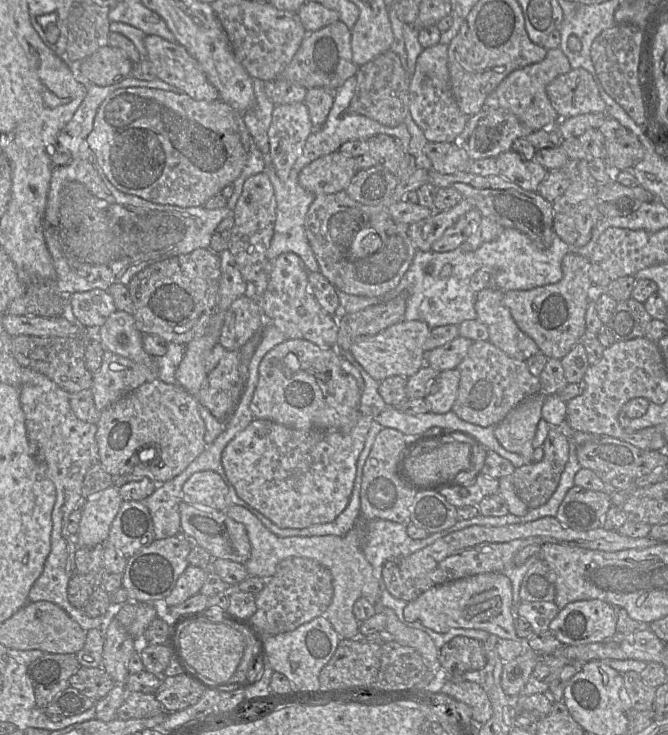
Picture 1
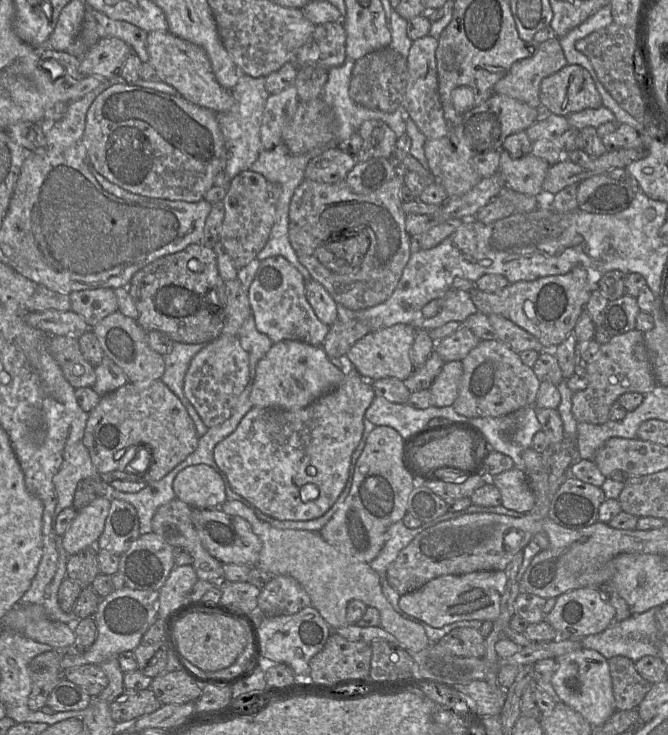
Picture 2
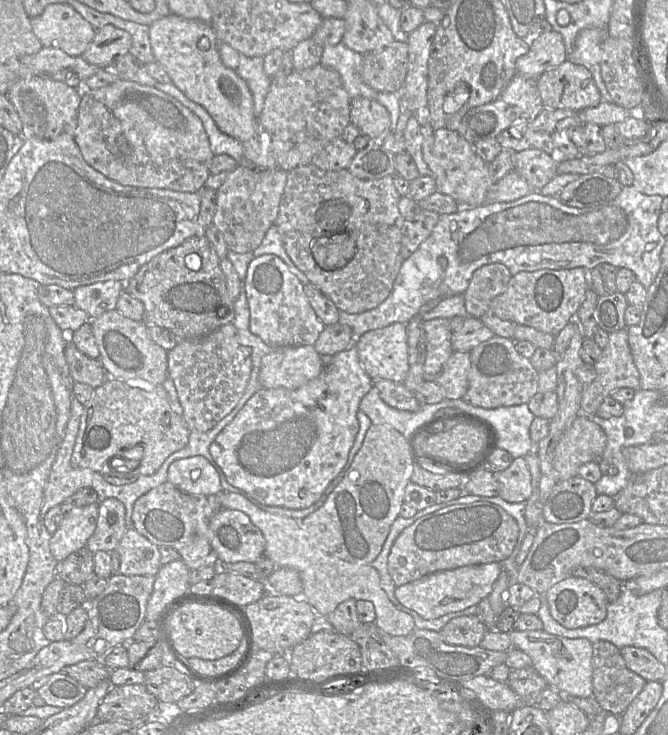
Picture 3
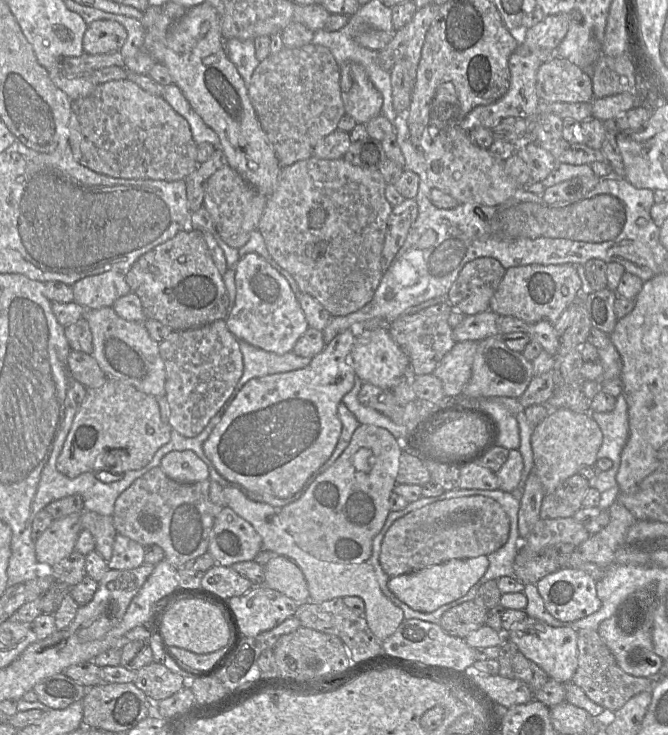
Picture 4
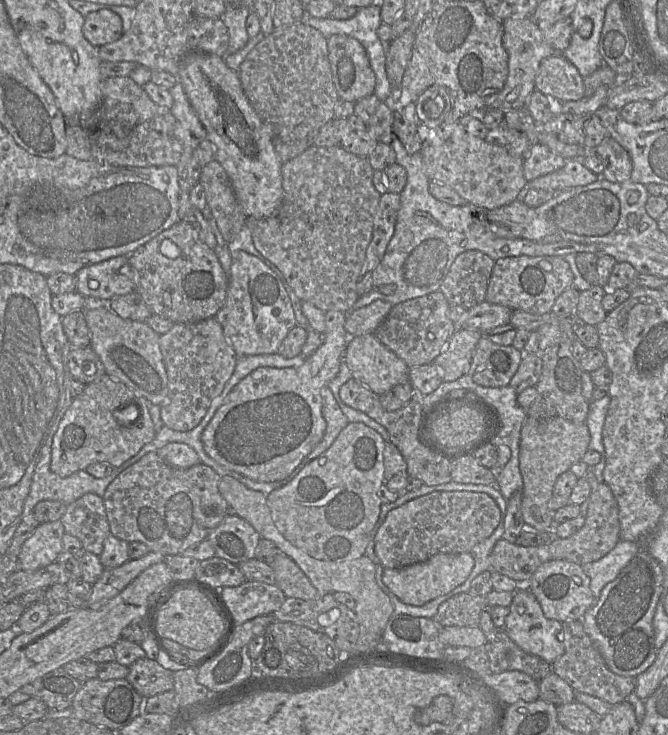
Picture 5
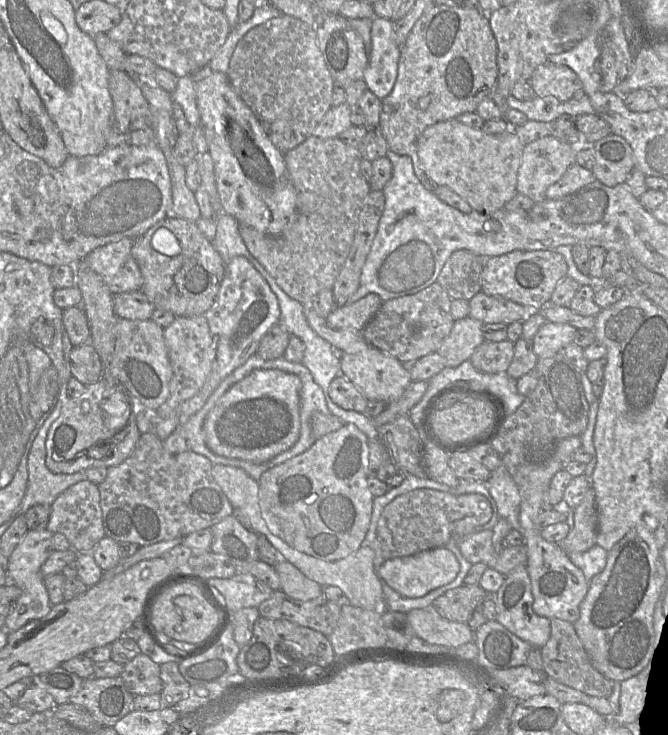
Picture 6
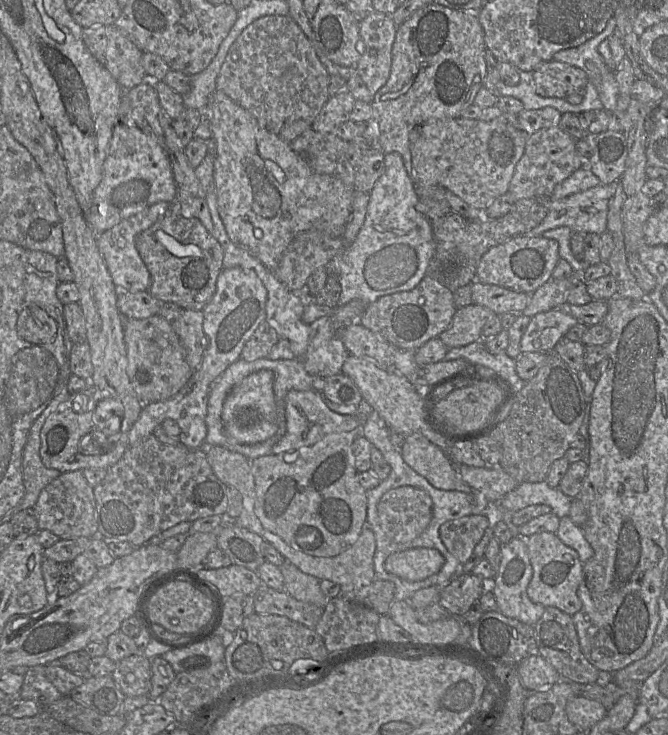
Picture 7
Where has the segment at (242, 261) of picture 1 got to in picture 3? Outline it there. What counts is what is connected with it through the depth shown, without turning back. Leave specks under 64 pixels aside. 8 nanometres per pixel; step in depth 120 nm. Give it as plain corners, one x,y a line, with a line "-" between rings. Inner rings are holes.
239,163
227,174
225,181
217,190
213,224
222,233
228,249
236,253
247,253
261,244
265,234
277,219
287,174
280,168
247,168

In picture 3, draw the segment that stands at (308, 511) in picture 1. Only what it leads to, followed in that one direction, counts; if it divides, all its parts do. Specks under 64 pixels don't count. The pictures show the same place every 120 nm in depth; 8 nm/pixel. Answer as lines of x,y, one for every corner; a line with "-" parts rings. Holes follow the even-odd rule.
353,344
348,349
333,355
330,363
325,365
324,370
316,378
308,381
297,389
260,388
250,397
242,409
233,418
233,420
217,435
209,447
210,454
223,471
226,480
232,486
250,494
260,504
271,507
283,507
287,509
308,508
323,498
326,488
335,478
337,478
337,476
346,466
349,452
354,444
359,430
359,422
357,419
359,405
362,398
370,391
372,387
373,381
363,369
357,355
356,346

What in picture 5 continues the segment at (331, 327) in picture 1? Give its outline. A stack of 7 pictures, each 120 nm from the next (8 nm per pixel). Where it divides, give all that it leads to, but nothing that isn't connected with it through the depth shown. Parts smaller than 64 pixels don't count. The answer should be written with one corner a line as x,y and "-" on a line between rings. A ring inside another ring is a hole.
244,251
231,263
224,306
215,317
237,357
277,354
288,332
297,326
289,296
279,277
263,262

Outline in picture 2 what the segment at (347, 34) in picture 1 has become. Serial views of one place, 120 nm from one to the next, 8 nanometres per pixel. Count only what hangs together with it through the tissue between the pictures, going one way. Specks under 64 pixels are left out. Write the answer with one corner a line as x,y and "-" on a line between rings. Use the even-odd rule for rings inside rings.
341,21
317,25
293,60
296,67
317,66
325,70
344,64
346,31

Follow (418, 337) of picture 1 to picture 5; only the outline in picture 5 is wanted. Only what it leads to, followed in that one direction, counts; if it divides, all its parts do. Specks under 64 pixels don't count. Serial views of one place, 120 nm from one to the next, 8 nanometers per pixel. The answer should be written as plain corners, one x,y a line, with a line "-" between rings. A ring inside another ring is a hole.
374,334
349,337
343,361
353,379
378,396
409,381
407,364
384,346

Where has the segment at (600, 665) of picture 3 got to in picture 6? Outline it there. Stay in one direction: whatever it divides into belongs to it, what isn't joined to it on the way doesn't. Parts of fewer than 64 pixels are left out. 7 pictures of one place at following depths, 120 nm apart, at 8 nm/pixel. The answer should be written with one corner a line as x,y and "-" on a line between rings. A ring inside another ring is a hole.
558,618
551,619
549,640
540,650
547,677
553,677
589,696
608,698
612,694
615,681
606,677
591,664
588,653
578,637
573,623

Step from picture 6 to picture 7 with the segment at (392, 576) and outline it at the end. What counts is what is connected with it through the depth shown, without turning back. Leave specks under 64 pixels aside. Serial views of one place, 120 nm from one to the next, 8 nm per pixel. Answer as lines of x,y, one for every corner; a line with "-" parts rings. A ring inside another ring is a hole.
419,547
389,555
384,568
401,579
416,582
437,574
444,562
445,558
438,550

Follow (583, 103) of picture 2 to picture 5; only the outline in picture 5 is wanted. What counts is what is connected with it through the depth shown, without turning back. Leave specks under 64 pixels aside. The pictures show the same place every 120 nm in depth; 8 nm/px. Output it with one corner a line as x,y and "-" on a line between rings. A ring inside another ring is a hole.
561,54
543,59
535,77
535,90
553,101
577,101
584,95
584,78

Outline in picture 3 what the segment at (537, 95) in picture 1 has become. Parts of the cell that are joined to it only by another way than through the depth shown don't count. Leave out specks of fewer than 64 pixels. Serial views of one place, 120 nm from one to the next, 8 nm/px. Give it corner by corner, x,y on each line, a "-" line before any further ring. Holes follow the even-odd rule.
555,30
541,34
530,45
529,51
516,61
516,74
538,79
546,70
566,61
563,37

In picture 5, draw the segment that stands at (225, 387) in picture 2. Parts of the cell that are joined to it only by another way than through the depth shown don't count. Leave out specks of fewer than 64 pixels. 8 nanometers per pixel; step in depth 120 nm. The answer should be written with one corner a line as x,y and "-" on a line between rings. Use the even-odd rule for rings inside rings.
215,317
195,323
174,324
167,333
160,336
160,349
168,376
168,394
161,405
162,421
164,426
173,430
191,431
202,421
214,398
221,394
231,378
238,360
237,354

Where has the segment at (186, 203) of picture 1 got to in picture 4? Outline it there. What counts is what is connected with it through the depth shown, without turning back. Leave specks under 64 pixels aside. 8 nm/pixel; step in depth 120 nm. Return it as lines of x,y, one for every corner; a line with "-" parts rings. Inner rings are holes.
114,80
97,85
95,90
87,97
73,101
71,108
71,116
69,121
69,145
72,150
74,159
88,169
110,177
134,180
163,180
163,181
178,181
184,180
199,166
197,161
197,143
193,140
192,132
189,123
179,115
166,100
162,97
153,95
131,80

